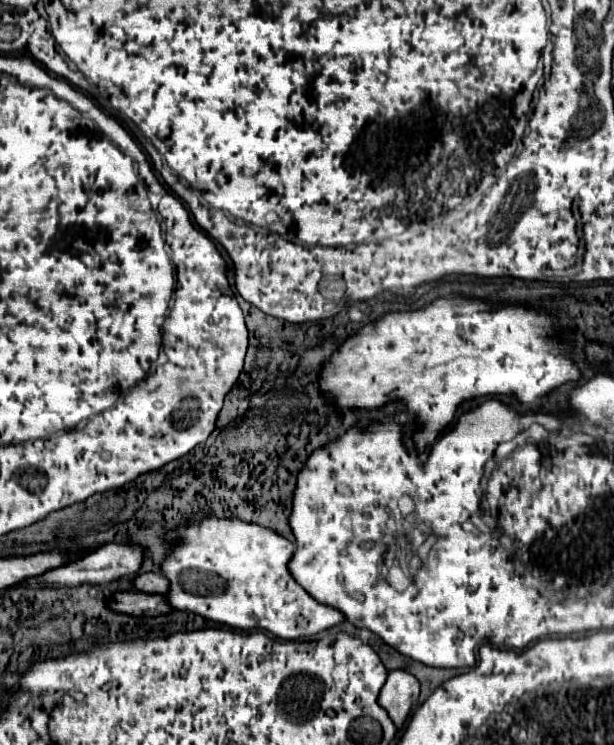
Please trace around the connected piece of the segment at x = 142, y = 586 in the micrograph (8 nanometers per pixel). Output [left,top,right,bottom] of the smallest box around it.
[134,574,170,594]

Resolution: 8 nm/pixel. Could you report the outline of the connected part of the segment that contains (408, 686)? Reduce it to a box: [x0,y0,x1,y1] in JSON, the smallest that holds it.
[378,670,420,728]

